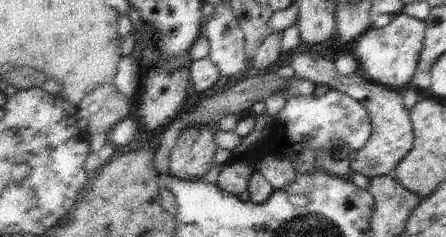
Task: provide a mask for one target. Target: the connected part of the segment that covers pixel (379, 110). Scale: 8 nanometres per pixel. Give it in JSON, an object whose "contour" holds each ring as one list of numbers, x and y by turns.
{"contour":[[311,51,306,55,296,53,295,59,291,61,296,64,299,77,310,78,318,85,329,84,334,90,352,95,370,110,374,121,374,132,369,143,353,157,354,172,368,175,373,179,377,176,393,174,399,169,401,163,411,153,416,141,412,110,407,109,405,105,404,93,369,79,360,71,355,71,351,75,342,75,335,61,314,56]]}

